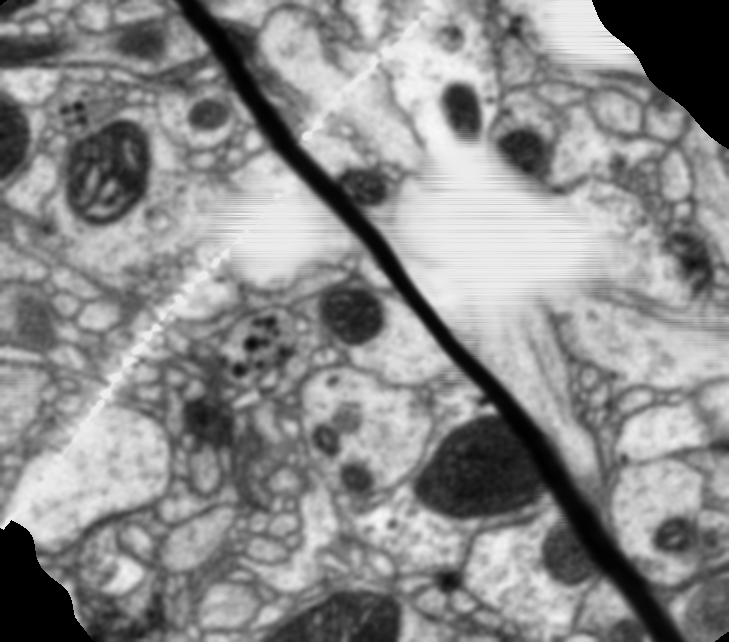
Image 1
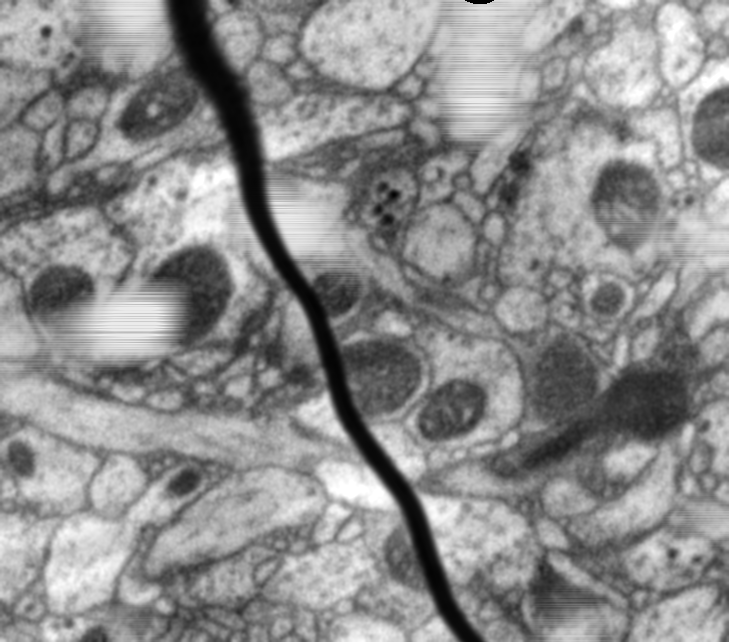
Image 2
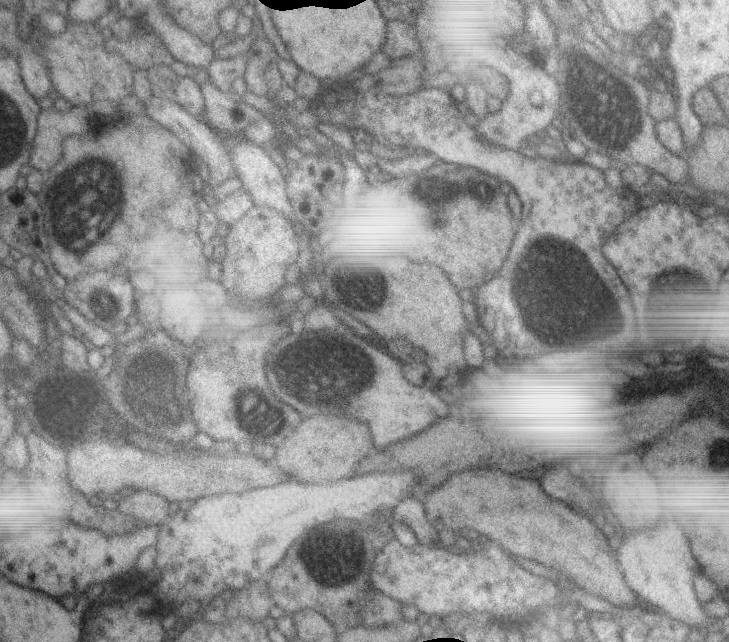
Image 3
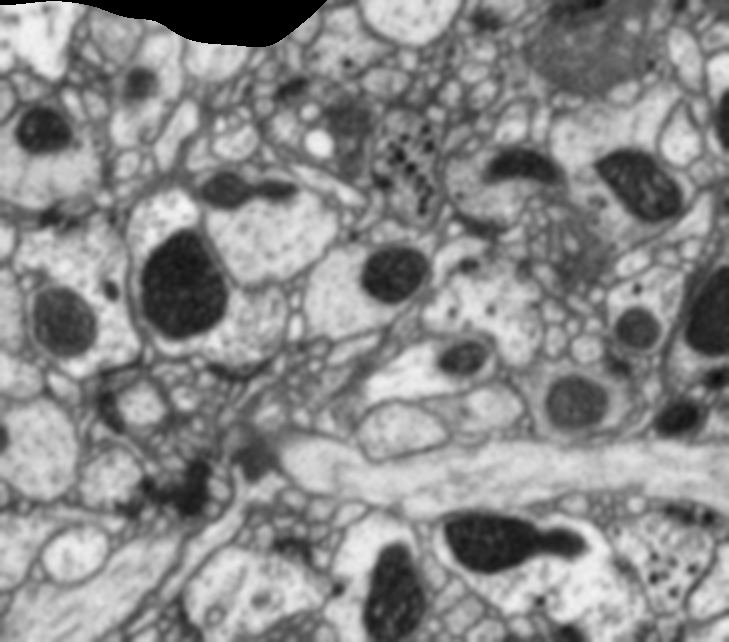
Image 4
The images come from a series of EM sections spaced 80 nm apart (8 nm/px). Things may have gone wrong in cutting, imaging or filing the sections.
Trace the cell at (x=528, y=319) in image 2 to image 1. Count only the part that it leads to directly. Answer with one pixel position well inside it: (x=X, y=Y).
(x=273, y=171)

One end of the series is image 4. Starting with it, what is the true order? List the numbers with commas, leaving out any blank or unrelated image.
4, 1, 3, 2

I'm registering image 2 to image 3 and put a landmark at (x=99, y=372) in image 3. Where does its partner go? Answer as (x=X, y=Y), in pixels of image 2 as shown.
(x=618, y=367)

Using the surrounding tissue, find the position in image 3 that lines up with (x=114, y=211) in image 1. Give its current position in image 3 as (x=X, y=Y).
(x=120, y=182)

